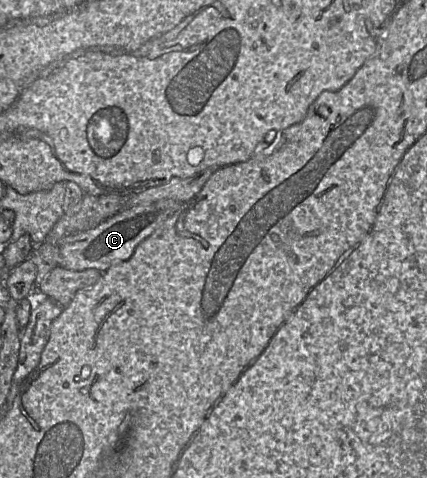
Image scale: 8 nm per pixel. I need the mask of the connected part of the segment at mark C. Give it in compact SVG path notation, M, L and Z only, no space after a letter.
M161 199L150 204L124 208L92 229L63 237L56 244L60 253L60 265L75 271L93 268L104 272L112 265L128 260L137 245L177 212L182 203L174 199Z

